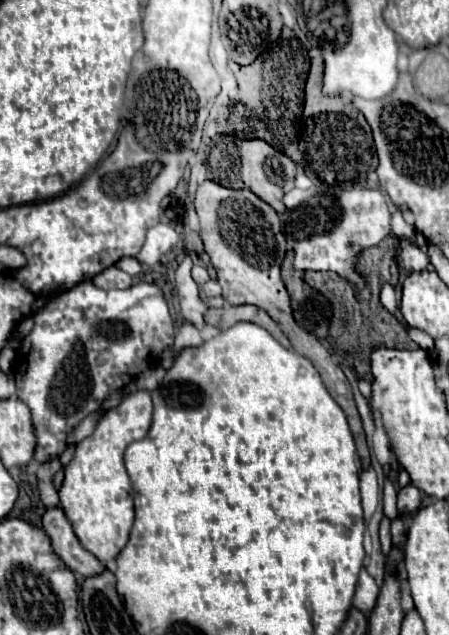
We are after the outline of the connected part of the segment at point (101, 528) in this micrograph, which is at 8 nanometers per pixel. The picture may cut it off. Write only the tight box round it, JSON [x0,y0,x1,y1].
[58,391,152,563]

